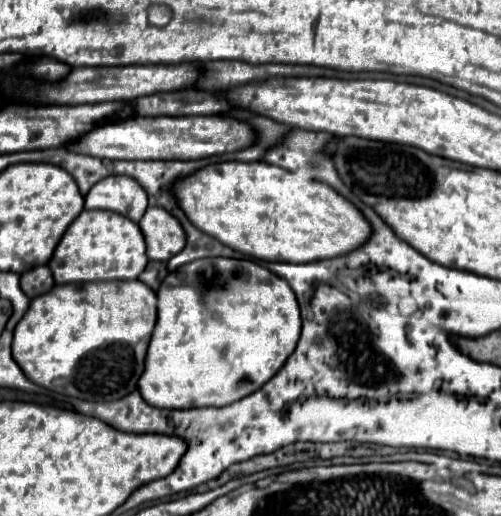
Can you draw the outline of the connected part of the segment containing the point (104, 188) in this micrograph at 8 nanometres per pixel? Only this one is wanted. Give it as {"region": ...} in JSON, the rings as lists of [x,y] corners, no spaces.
{"region":[[[113,174],[109,178],[103,178],[101,182],[97,182],[97,186],[93,186],[93,190],[89,190],[89,194],[85,196],[85,208],[113,210],[131,218],[133,222],[139,222],[147,210],[147,194],[143,186],[137,186],[137,182],[133,182],[133,178]]]}

